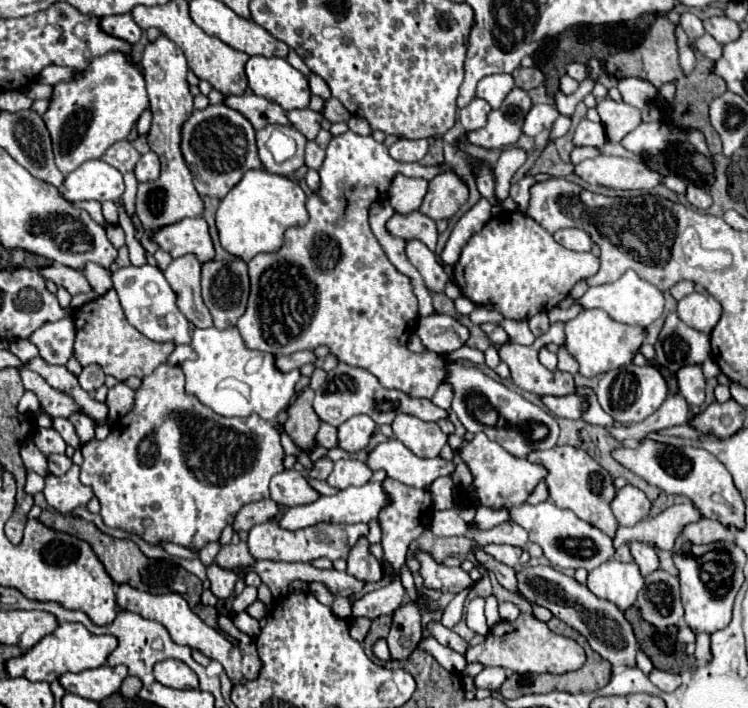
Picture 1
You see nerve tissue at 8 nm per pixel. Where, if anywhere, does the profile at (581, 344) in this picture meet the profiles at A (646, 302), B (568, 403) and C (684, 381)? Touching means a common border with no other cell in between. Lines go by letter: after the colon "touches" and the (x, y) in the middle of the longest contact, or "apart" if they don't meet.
A: touches (614, 319)
B: apart
C: apart

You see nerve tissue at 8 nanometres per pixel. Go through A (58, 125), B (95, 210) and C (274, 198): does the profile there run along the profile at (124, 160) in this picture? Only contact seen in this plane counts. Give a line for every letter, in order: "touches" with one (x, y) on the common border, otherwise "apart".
A: touches (111, 145)
B: apart
C: apart

